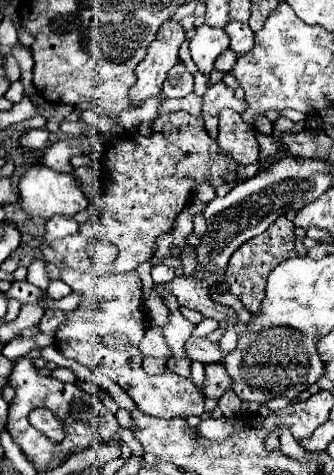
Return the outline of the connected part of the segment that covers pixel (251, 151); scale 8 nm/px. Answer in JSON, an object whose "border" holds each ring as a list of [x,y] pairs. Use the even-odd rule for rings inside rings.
{"border":[[[235,110],[219,112],[217,144],[221,152],[231,156],[237,164],[259,162],[259,144],[253,134],[253,126],[247,124]]]}

